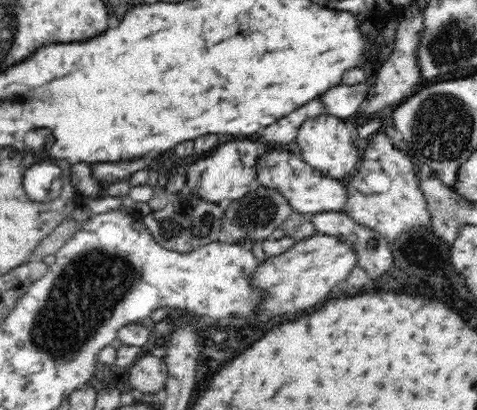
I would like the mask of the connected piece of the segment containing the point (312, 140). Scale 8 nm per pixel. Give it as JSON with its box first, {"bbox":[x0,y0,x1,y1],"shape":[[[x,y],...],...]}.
{"bbox":[294,113,362,181],"shape":[[[328,113],[306,120],[300,125],[294,141],[297,142],[302,158],[320,174],[337,181],[352,176],[362,158],[352,138],[354,127],[350,121],[340,119]]]}

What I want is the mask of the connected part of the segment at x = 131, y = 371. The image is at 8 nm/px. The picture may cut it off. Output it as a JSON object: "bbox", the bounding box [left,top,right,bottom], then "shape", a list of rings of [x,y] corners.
{"bbox":[128,354,167,392],"shape":[[[143,354],[136,362],[134,368],[128,368],[128,380],[132,388],[138,392],[162,392],[166,386],[167,364],[163,356]]]}

